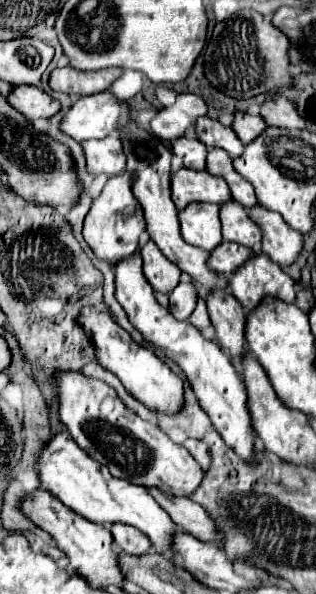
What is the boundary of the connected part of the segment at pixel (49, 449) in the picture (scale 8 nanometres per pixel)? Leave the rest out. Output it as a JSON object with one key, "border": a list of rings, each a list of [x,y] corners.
{"border":[[[67,431],[55,433],[51,439],[43,441],[43,447],[35,459],[35,471],[41,479],[41,485],[47,487],[51,495],[55,495],[63,505],[67,505],[81,517],[93,523],[133,525],[151,539],[157,553],[169,555],[171,537],[179,531],[169,519],[169,515],[157,505],[157,501],[147,493],[147,489],[111,477],[107,465],[99,465],[83,449],[79,449],[79,445],[69,437]]]}

